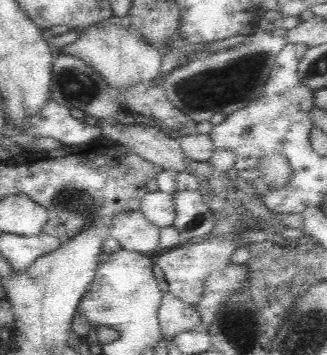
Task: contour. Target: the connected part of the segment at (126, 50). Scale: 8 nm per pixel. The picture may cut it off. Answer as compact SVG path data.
M103 20L85 28L83 32L79 32L79 38L71 46L61 50L61 54L71 54L75 58L85 60L85 64L93 66L93 70L97 70L97 74L101 74L107 80L113 92L137 82L161 78L163 54L155 46L145 44L143 38L131 34L129 28L113 24L113 20Z

